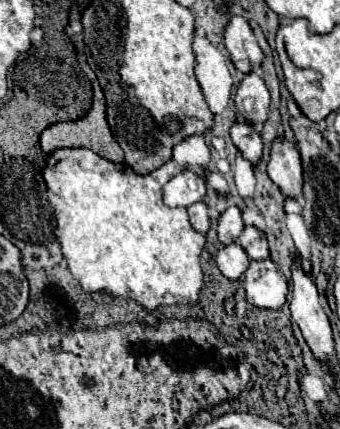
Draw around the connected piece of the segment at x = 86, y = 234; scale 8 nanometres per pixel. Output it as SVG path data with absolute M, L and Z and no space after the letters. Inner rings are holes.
M59 149L49 157L43 177L49 191L49 203L55 209L57 241L71 275L81 283L85 293L107 293L111 297L133 299L145 309L197 303L205 285L199 263L205 235L191 227L185 207L169 209L163 203L163 185L181 171L183 169L171 159L149 175L137 175L129 165L111 163L91 149Z

